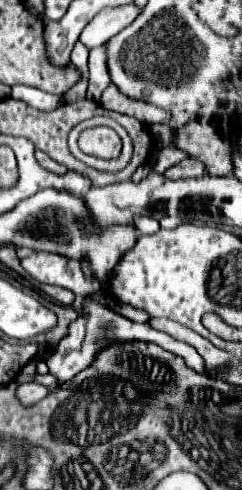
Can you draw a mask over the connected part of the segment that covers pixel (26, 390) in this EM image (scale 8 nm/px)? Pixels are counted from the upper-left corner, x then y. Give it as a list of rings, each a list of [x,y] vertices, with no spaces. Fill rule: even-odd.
[[[24,383],[18,387],[18,399],[22,405],[28,405],[28,403],[36,403],[40,399],[44,399],[48,395],[48,387],[40,385],[40,383]]]

